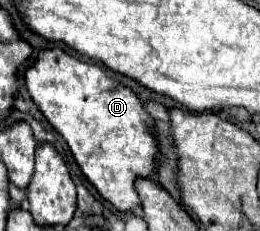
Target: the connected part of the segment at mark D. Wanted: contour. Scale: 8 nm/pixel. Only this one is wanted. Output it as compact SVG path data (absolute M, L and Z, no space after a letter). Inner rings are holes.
M59 47L39 53L33 67L25 71L25 85L29 89L31 99L45 115L45 119L67 141L81 173L89 179L97 193L105 201L109 201L119 213L133 213L133 209L139 207L135 181L157 173L155 123L149 117L149 113L145 113L141 99L129 87L123 87L119 81L107 77L107 73L101 67L81 63Z

